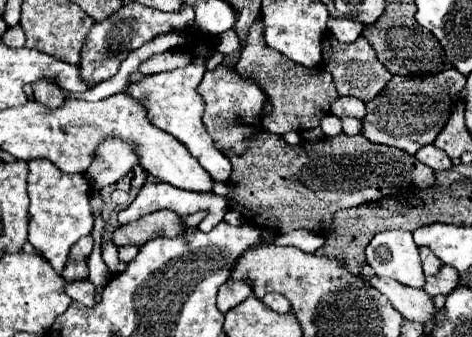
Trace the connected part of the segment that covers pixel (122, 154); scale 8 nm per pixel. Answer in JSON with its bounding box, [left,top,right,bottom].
[84,139,138,191]

